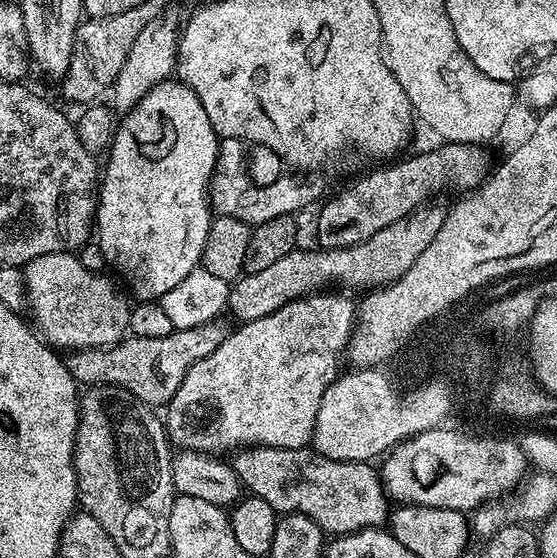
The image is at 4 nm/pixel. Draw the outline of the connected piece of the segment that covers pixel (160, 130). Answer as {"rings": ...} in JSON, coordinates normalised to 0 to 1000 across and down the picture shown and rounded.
{"rings":[[[298,145],[278,152],[269,159],[262,170],[259,170],[241,192],[232,199],[223,201],[215,208],[214,219],[208,222],[206,233],[201,238],[201,256],[194,262],[192,281],[196,287],[185,292],[185,312],[178,321],[178,348],[174,349],[174,375],[171,380],[171,432],[185,446],[185,461],[189,462],[190,473],[197,480],[205,478],[214,491],[224,498],[228,513],[239,520],[237,534],[246,539],[287,539],[293,532],[293,525],[300,525],[305,518],[314,518],[314,511],[321,511],[321,504],[329,504],[329,496],[336,496],[336,489],[343,489],[361,470],[361,453],[364,450],[364,432],[372,428],[372,410],[379,398],[379,373],[375,369],[375,319],[382,314],[382,297],[390,287],[390,265],[393,262],[393,244],[386,238],[386,231],[379,224],[377,213],[372,210],[372,203],[364,197],[364,186],[357,181],[357,174],[350,174],[350,167],[334,149],[323,145]]]}

